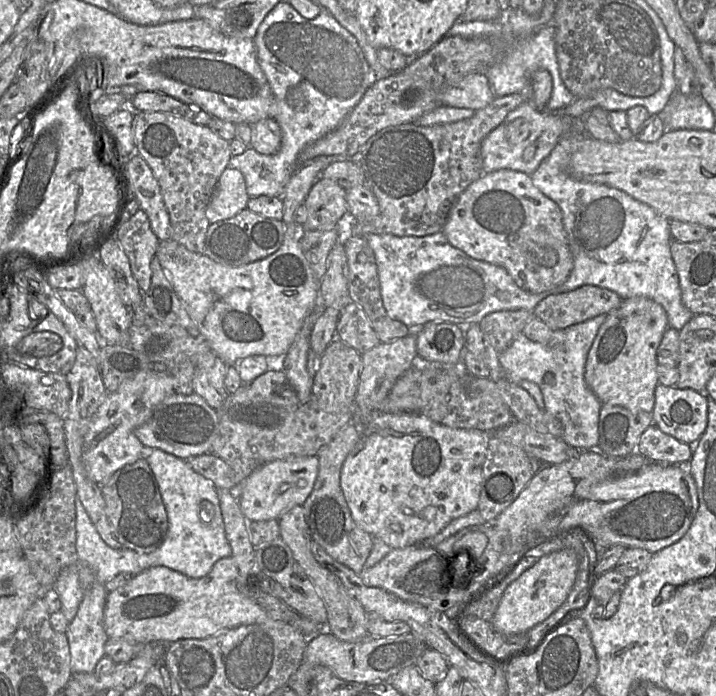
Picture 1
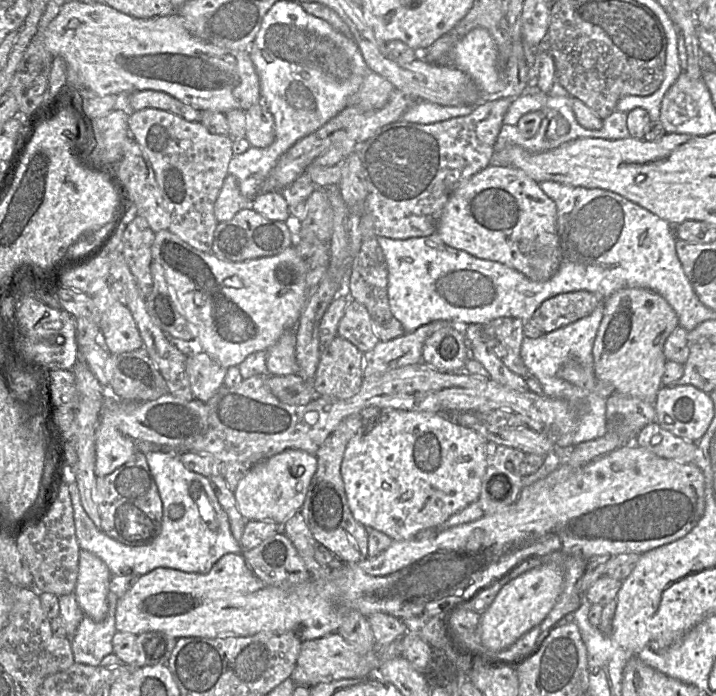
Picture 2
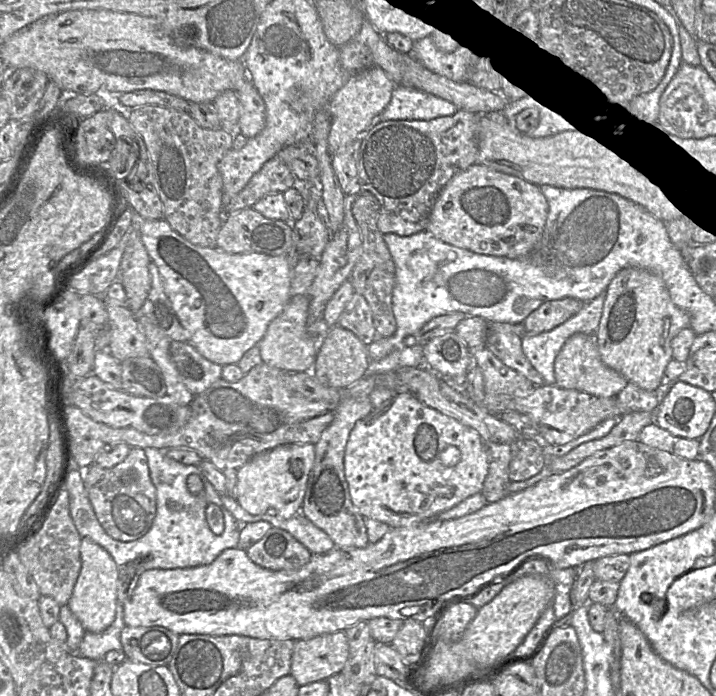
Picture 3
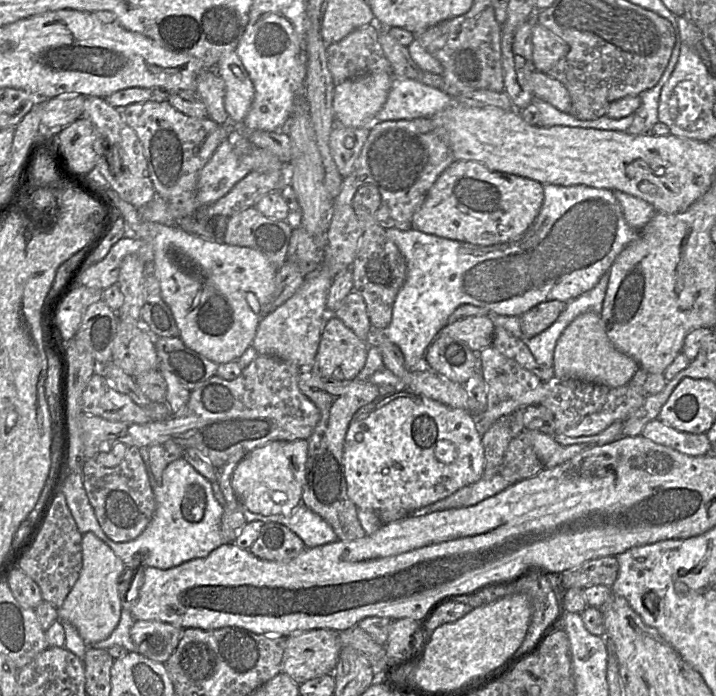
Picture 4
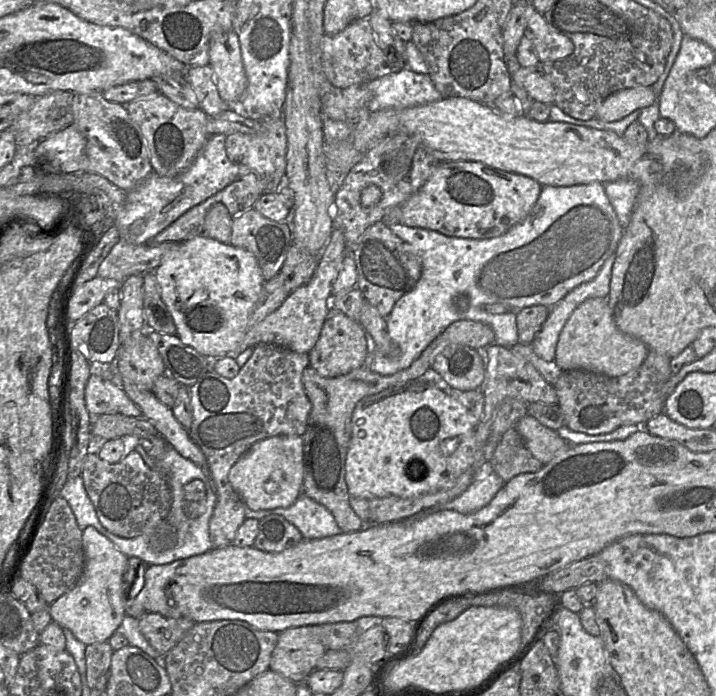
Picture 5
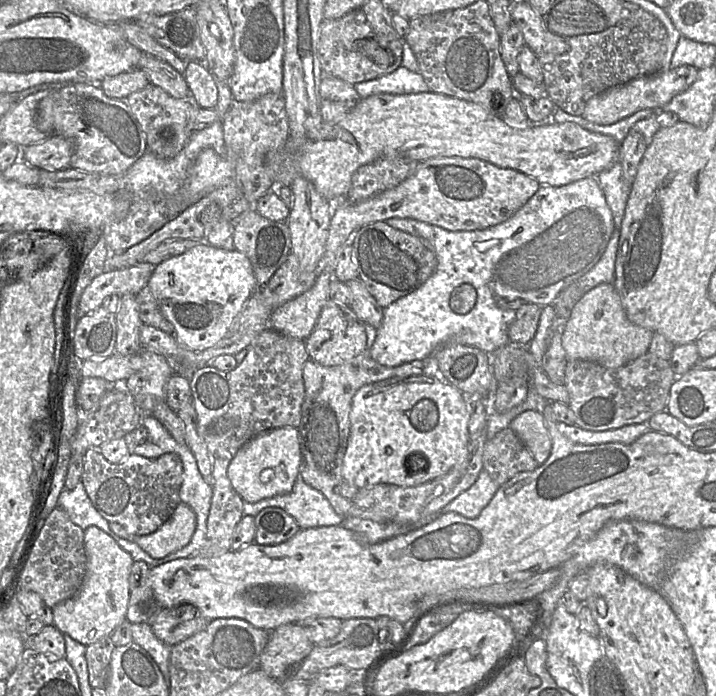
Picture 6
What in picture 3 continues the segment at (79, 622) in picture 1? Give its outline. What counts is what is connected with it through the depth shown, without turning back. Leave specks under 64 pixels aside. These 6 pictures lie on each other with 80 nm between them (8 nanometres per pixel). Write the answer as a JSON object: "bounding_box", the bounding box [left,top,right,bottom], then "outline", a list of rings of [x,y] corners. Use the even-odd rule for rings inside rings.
{"bounding_box":[77,601,125,662],"outline":[[[118,601],[114,622],[101,633],[85,632],[77,654],[97,662],[104,660],[109,651],[122,651],[120,636],[125,627],[123,604]]]}

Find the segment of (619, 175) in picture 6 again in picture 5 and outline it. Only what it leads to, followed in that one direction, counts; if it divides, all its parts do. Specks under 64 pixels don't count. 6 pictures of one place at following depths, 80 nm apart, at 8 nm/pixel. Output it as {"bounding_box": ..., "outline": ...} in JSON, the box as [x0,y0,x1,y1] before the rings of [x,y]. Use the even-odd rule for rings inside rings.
{"bounding_box":[604,179,640,229],"outline":[[[621,179],[604,184],[604,188],[620,225],[625,229],[631,221],[640,185],[634,180]]]}

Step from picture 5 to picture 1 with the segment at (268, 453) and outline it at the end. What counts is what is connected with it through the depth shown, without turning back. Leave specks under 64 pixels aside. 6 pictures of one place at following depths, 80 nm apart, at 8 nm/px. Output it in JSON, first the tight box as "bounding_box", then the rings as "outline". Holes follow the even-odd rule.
{"bounding_box":[230,456,318,521],"outline":[[[317,456],[289,457],[265,463],[255,469],[240,484],[230,489],[248,521],[279,519],[297,505],[303,505],[313,490],[318,475]]]}

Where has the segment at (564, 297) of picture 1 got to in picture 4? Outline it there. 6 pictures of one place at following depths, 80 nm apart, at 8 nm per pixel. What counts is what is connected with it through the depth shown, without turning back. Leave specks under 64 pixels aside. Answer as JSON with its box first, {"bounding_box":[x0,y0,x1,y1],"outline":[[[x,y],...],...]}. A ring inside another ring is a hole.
{"bounding_box":[521,300,566,338],"outline":[[[558,300],[543,302],[521,315],[524,338],[532,338],[551,326],[564,311],[566,304]]]}

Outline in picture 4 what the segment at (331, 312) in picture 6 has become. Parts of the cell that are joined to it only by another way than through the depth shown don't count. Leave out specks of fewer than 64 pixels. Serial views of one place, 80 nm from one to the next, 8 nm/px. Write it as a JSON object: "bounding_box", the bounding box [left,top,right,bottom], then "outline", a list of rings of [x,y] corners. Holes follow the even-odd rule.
{"bounding_box":[310,314,367,380],"outline":[[[334,314],[326,320],[310,371],[323,380],[355,379],[367,359],[367,345]]]}

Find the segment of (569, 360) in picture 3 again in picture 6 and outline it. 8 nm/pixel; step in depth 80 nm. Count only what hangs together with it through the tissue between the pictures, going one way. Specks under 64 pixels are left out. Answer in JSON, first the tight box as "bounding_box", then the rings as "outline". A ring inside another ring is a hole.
{"bounding_box":[562,283,653,368],"outline":[[[602,283],[588,291],[573,308],[562,327],[562,346],[567,360],[582,359],[618,368],[648,352],[653,333],[627,318],[613,283]]]}

